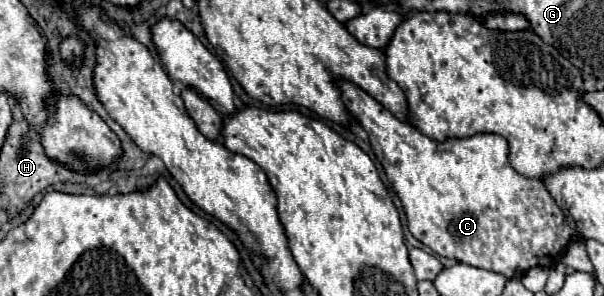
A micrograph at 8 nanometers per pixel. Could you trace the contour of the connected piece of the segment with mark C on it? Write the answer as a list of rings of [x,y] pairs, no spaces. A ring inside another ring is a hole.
[[[337,79],[337,85],[341,89],[343,105],[367,131],[373,153],[381,161],[393,191],[403,203],[411,235],[433,253],[457,259],[465,265],[501,273],[507,279],[519,279],[531,267],[549,267],[561,259],[575,231],[567,225],[563,211],[547,193],[545,185],[539,179],[521,177],[521,173],[509,165],[509,145],[501,135],[477,133],[463,139],[449,137],[447,141],[435,141],[411,123],[397,119],[355,83]]]

